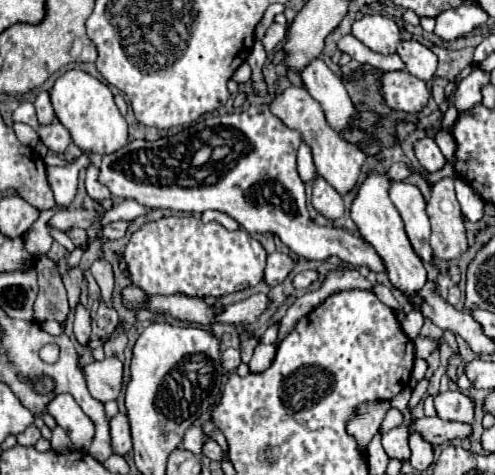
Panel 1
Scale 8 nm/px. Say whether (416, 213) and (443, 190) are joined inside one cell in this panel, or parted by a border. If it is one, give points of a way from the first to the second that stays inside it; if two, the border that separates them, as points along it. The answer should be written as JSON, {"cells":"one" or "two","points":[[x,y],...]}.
{"cells":"two","points":[[425,201],[426,213],[428,214],[431,223],[430,247],[432,248],[433,256]]}

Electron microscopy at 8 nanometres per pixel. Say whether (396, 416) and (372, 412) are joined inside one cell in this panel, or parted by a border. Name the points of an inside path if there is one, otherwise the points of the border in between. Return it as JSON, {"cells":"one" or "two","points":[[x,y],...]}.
{"cells":"two","points":[[379,434],[379,430],[381,429],[380,425],[382,424],[384,417],[387,415],[387,412],[391,408]]}

